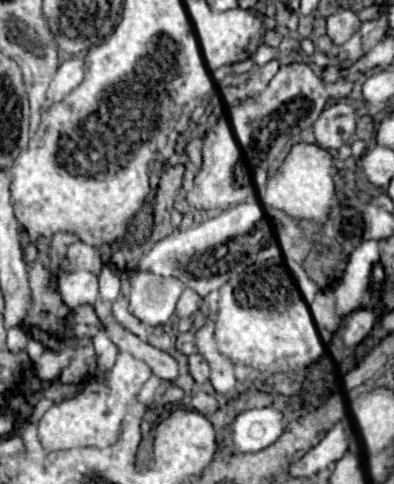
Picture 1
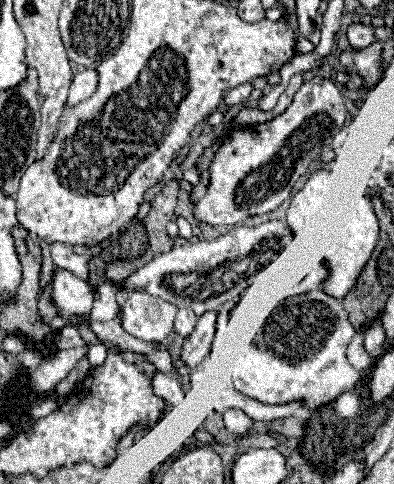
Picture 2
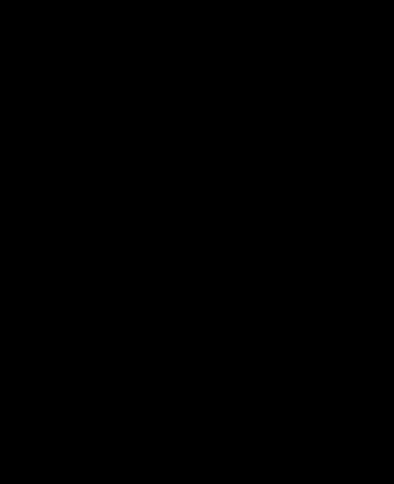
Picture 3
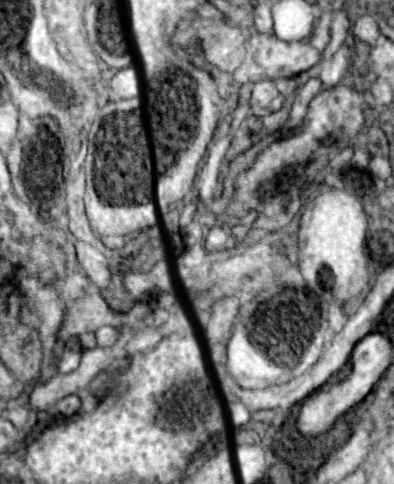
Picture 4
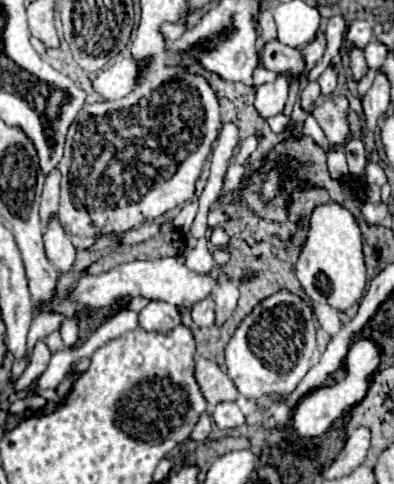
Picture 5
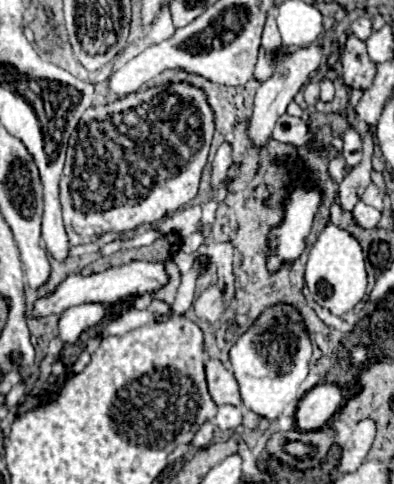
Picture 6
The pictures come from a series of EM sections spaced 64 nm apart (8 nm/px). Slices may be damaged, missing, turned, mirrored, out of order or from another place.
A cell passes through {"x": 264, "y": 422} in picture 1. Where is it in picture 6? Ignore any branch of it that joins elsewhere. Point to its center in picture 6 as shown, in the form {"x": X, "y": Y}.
{"x": 220, "y": 483}

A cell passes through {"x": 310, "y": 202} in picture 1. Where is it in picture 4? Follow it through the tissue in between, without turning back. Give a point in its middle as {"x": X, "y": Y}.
{"x": 332, "y": 236}

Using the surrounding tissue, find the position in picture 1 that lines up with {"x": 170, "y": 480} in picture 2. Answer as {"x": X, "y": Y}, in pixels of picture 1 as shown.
{"x": 160, "y": 449}

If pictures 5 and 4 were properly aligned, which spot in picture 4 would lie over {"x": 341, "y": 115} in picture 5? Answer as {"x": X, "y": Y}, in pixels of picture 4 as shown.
{"x": 344, "y": 110}

